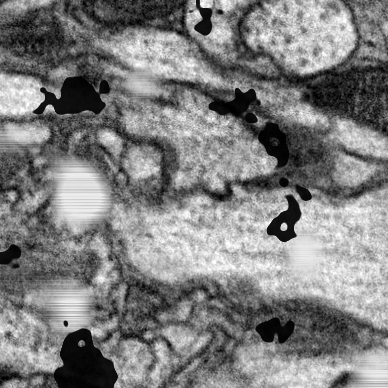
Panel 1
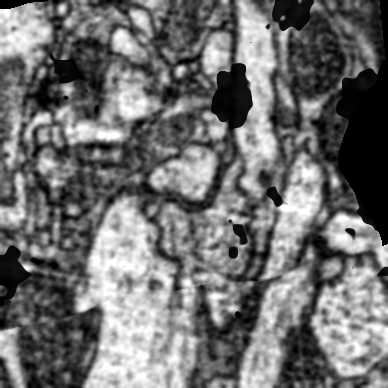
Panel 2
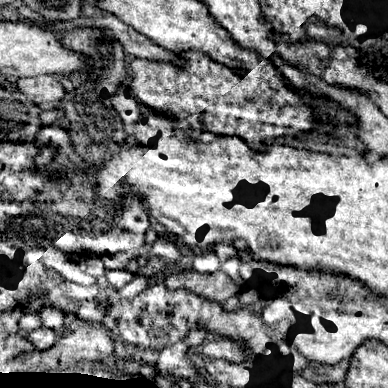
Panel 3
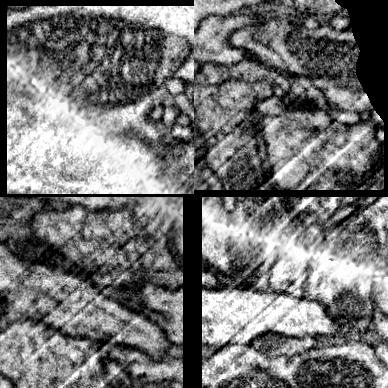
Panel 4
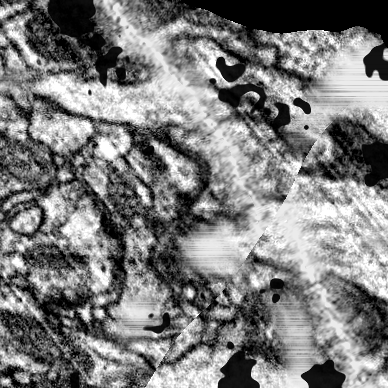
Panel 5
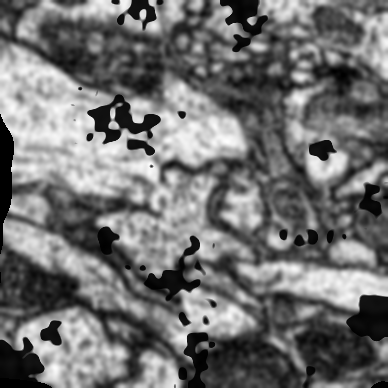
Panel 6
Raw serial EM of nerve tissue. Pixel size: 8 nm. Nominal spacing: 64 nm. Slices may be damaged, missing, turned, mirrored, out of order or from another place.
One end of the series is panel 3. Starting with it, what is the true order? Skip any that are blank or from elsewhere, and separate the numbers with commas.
3, 1, 6, 2, 5, 4

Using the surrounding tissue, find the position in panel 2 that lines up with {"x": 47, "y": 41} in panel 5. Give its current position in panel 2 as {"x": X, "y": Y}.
{"x": 305, "y": 35}

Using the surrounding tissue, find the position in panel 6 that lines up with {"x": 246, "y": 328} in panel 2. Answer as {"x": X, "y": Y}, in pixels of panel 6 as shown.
{"x": 83, "y": 243}

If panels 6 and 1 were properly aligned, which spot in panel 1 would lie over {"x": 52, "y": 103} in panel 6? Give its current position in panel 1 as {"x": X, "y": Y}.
{"x": 351, "y": 275}

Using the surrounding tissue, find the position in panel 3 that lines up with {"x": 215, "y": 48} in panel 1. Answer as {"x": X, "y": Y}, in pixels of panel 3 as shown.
{"x": 235, "y": 20}

